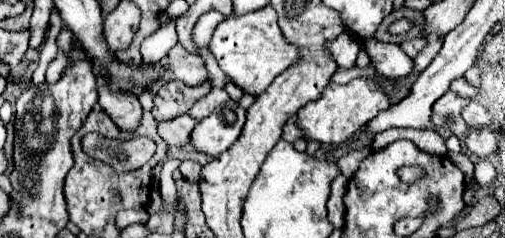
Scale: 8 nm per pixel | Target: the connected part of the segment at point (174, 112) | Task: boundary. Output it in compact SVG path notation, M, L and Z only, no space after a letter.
M167 81L165 85L159 87L151 113L155 119L161 119L161 121L183 115L183 113L187 113L189 107L193 107L195 101L201 99L201 95L205 95L209 91L211 91L209 83L189 87L181 81Z

